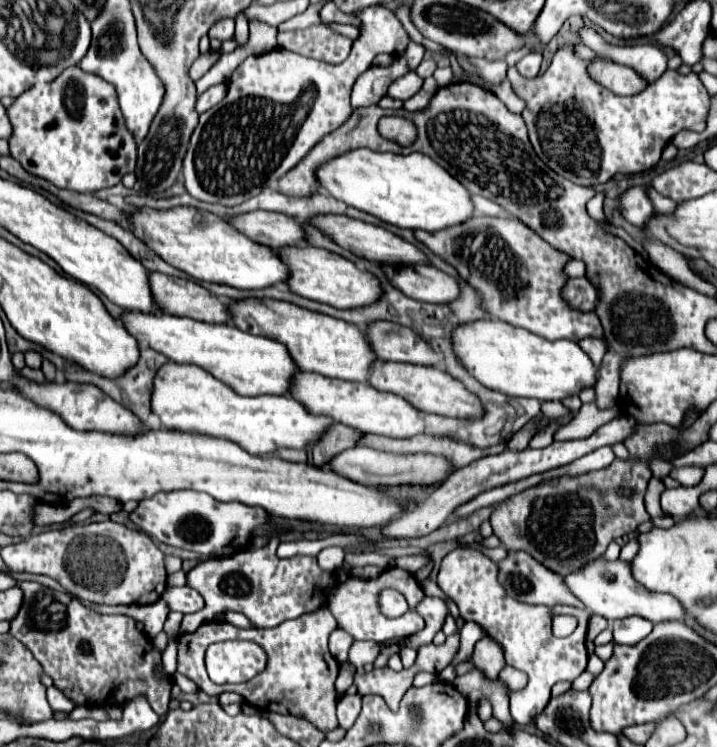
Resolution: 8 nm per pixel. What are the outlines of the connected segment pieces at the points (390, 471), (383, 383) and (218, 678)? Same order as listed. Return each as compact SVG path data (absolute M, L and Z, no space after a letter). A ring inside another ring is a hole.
M351 447L341 451L329 461L329 469L333 473L339 473L341 477L349 477L363 485L399 485L399 483L419 483L419 485L431 485L437 481L447 479L447 475L453 471L453 467L443 457L433 455L391 455L381 453L367 447Z
M377 359L369 369L367 381L379 391L387 391L387 393L395 393L403 397L405 401L409 401L411 405L415 405L415 409L421 409L423 413L437 413L443 417L461 417L461 419L479 417L483 413L481 403L477 401L477 397L473 397L473 393L465 389L465 385L461 385L453 377L447 377L445 371L431 365L393 363L393 361Z
M229 641L207 649L205 665L213 683L245 683L265 669L265 651L253 643Z

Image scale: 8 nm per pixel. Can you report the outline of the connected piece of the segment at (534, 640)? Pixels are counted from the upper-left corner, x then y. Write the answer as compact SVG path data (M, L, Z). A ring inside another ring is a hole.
M453 549L445 555L437 585L449 595L465 621L475 621L485 627L487 635L499 641L505 649L507 665L523 671L529 675L529 683L523 691L511 691L511 717L517 725L529 725L535 717L547 707L551 699L551 687L559 681L573 681L579 677L587 667L587 649L585 649L585 635L589 623L589 611L557 605L557 607L541 607L541 605L525 605L507 597L497 581L497 565L475 549ZM555 615L575 615L579 619L577 631L565 639L557 639L551 633L551 619Z

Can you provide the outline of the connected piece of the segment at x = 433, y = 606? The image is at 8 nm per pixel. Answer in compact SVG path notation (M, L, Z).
M425 595L425 597L421 599L421 603L415 607L415 611L425 619L427 625L425 625L423 631L419 631L417 635L409 637L405 645L413 647L413 649L419 649L421 645L427 645L427 643L433 641L435 633L443 627L445 615L447 615L449 611L447 611L447 605L445 605L445 601L443 601L441 597L429 597L429 595Z

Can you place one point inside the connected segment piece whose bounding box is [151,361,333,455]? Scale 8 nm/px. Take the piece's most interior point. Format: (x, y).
(186, 398)

